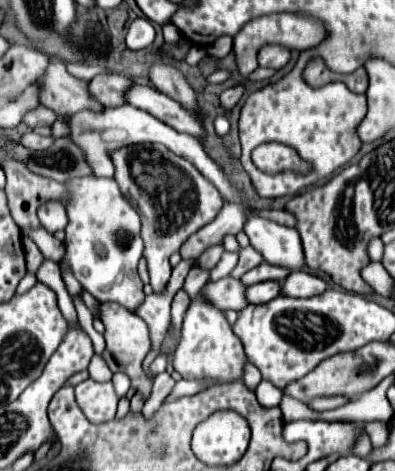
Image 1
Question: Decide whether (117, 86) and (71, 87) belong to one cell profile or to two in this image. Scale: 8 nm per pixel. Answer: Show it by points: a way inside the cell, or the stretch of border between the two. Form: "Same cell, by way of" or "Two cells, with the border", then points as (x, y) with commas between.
Two cells, with the border (89, 82), (88, 91), (91, 91), (92, 97), (95, 97), (96, 101), (102, 103), (102, 105), (106, 108)

